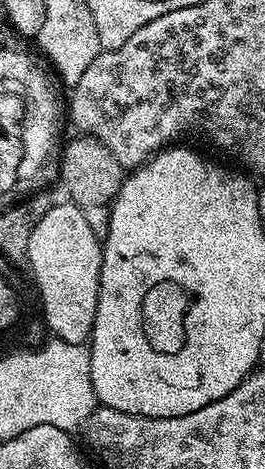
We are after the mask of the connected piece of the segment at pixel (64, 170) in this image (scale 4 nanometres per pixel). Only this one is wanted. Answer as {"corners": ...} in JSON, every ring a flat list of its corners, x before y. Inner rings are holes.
{"corners":[[77,135,74,141,64,142,60,156,59,177,69,184,68,200,78,205,85,212,85,218,93,232,104,234,109,224,109,206,117,196,117,187,123,180,123,166,117,162,115,155,103,147,94,137]]}

